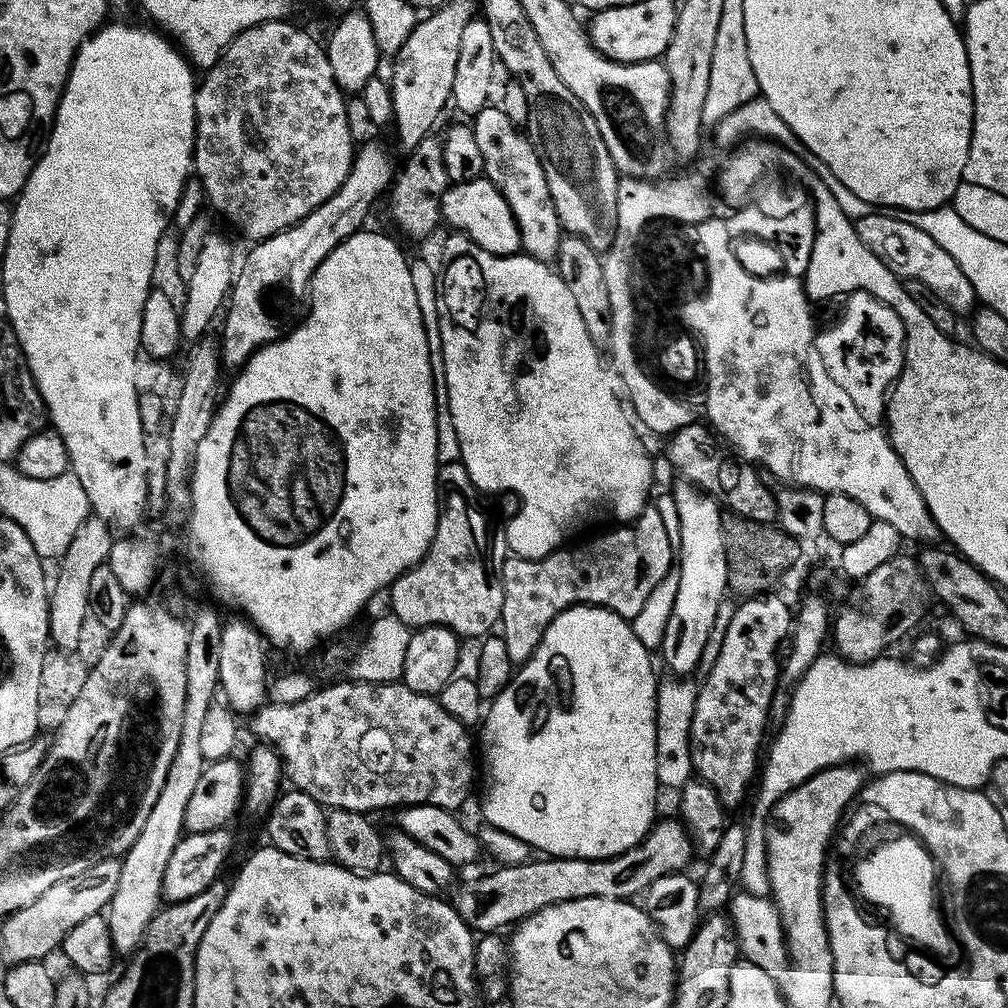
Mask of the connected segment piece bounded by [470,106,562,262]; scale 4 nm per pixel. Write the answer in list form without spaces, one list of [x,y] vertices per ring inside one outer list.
[[[489,106],[476,113],[470,124],[474,138],[478,141],[478,150],[482,150],[484,176],[501,192],[502,198],[509,203],[510,210],[520,231],[520,247],[527,255],[545,262],[555,261],[562,229],[560,219],[554,210],[554,202],[550,198],[550,186],[546,186],[546,174],[542,170],[542,162],[538,158],[536,148],[521,129],[510,120],[500,106]]]

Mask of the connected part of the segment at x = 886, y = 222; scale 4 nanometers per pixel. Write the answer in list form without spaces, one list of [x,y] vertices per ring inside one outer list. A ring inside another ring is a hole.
[[[873,210],[865,216],[857,216],[854,220],[858,238],[867,246],[873,254],[887,266],[901,281],[917,280],[930,286],[946,306],[956,313],[957,317],[964,318],[977,307],[978,301],[974,286],[970,286],[970,278],[962,274],[962,266],[926,234],[926,230],[918,230],[910,222],[902,222],[902,218],[890,218],[887,211]]]

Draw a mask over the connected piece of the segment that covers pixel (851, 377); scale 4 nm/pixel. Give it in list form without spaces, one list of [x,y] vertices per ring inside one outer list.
[[[866,291],[847,295],[844,310],[828,329],[817,331],[816,357],[822,362],[834,390],[848,397],[865,427],[883,425],[889,388],[904,368],[905,326],[901,316]]]

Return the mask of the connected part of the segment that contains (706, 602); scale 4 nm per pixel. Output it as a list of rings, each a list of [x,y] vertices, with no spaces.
[[[680,482],[677,488],[672,488],[670,492],[677,503],[678,522],[678,567],[679,585],[678,594],[675,595],[673,610],[670,612],[666,630],[660,647],[669,670],[676,676],[691,675],[701,658],[701,654],[706,646],[710,644],[715,619],[718,618],[718,606],[726,599],[729,591],[727,576],[726,552],[723,549],[723,520],[724,516],[720,512],[721,505],[709,493],[700,491],[694,485],[687,482]]]

